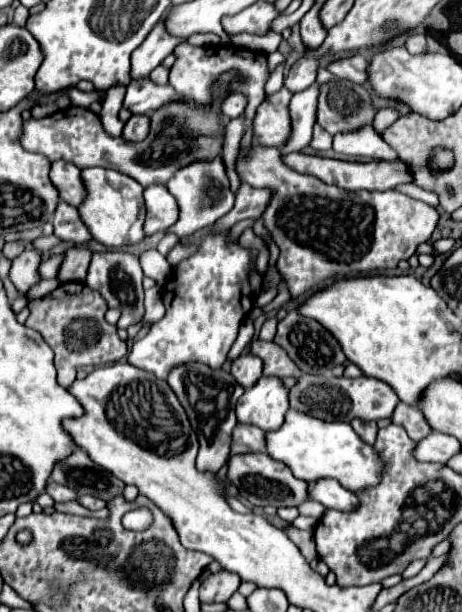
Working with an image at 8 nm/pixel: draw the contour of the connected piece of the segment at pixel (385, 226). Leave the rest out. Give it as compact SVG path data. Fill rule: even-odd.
M257 146L253 150L253 156L249 156L251 150L245 150L237 158L237 174L243 182L247 182L251 188L267 188L271 190L271 200L261 216L263 226L267 228L269 236L279 248L279 260L277 260L277 272L281 280L287 284L287 290L293 298L313 294L321 288L325 288L333 280L345 280L355 276L373 276L383 270L397 268L401 260L409 260L413 254L417 254L417 246L423 242L429 242L435 224L439 220L439 214L433 206L413 200L405 194L399 194L397 190L387 192L349 192L337 186L329 186L321 182L319 178L297 174L295 170L289 170L281 162L281 152L277 148L263 148Z

